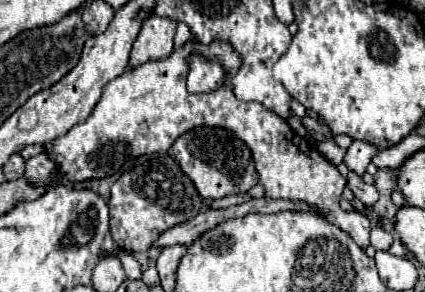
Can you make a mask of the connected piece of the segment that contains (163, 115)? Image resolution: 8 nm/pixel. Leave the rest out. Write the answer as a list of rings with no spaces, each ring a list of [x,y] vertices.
[[[189,39],[165,59],[147,61],[139,67],[127,69],[123,75],[105,85],[101,99],[83,123],[75,125],[67,135],[53,141],[49,155],[53,155],[55,163],[61,159],[61,171],[65,171],[69,181],[77,183],[93,177],[113,175],[125,165],[125,161],[133,157],[157,151],[165,153],[177,137],[195,127],[221,127],[231,131],[251,149],[259,183],[265,187],[265,197],[303,201],[319,209],[319,213],[331,225],[349,233],[351,239],[365,249],[369,245],[371,223],[365,215],[351,215],[339,207],[345,179],[337,167],[329,163],[313,145],[309,145],[307,139],[299,137],[275,111],[263,107],[261,103],[239,101],[233,95],[231,85],[217,87],[209,93],[189,93],[185,87],[189,73],[187,59],[195,53],[219,63],[225,75],[235,75],[241,67],[241,57],[235,53],[231,43],[215,39],[203,45],[195,39]]]

